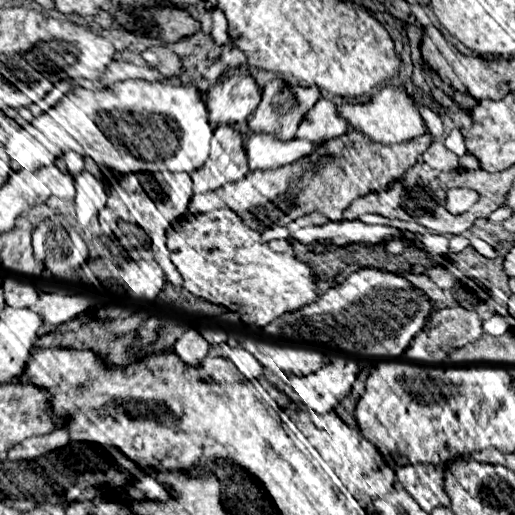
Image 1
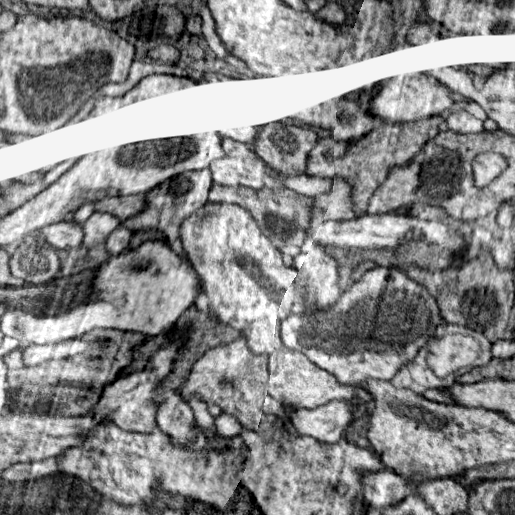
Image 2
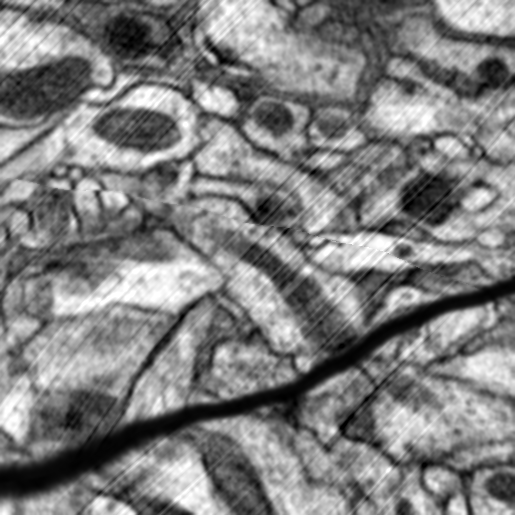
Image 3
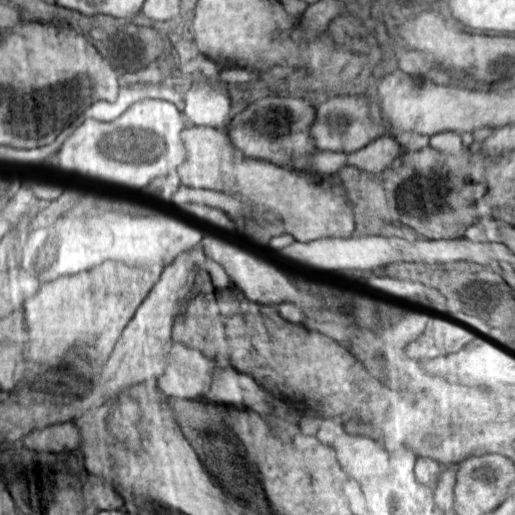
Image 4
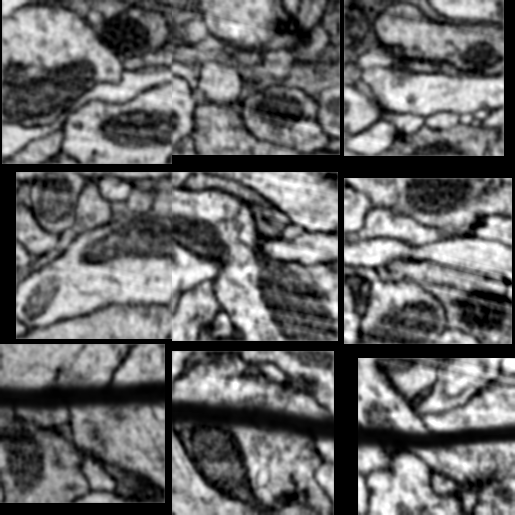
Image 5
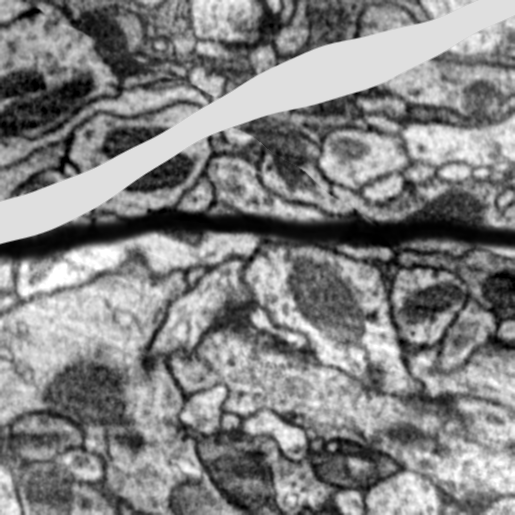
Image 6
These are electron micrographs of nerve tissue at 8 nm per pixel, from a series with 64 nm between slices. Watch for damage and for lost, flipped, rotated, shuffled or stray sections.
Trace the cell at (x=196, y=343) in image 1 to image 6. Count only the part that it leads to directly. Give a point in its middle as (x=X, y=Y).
(x=202, y=411)

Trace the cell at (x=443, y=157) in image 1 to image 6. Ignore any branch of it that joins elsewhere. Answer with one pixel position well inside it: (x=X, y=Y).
(x=450, y=173)

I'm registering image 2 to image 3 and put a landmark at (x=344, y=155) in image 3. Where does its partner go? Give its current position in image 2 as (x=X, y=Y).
(x=358, y=142)

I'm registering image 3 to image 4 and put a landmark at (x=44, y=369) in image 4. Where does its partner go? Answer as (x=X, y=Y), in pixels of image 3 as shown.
(x=53, y=422)

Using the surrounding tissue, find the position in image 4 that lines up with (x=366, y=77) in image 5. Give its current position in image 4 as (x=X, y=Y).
(x=380, y=85)

